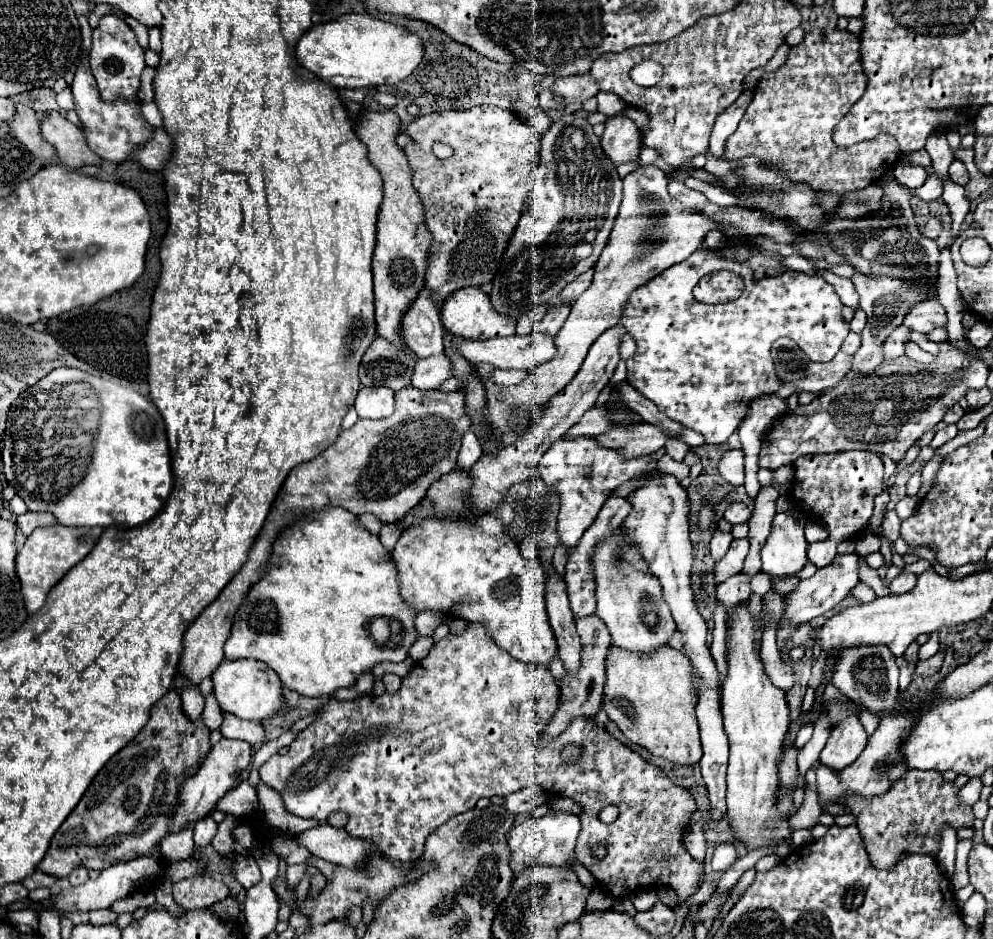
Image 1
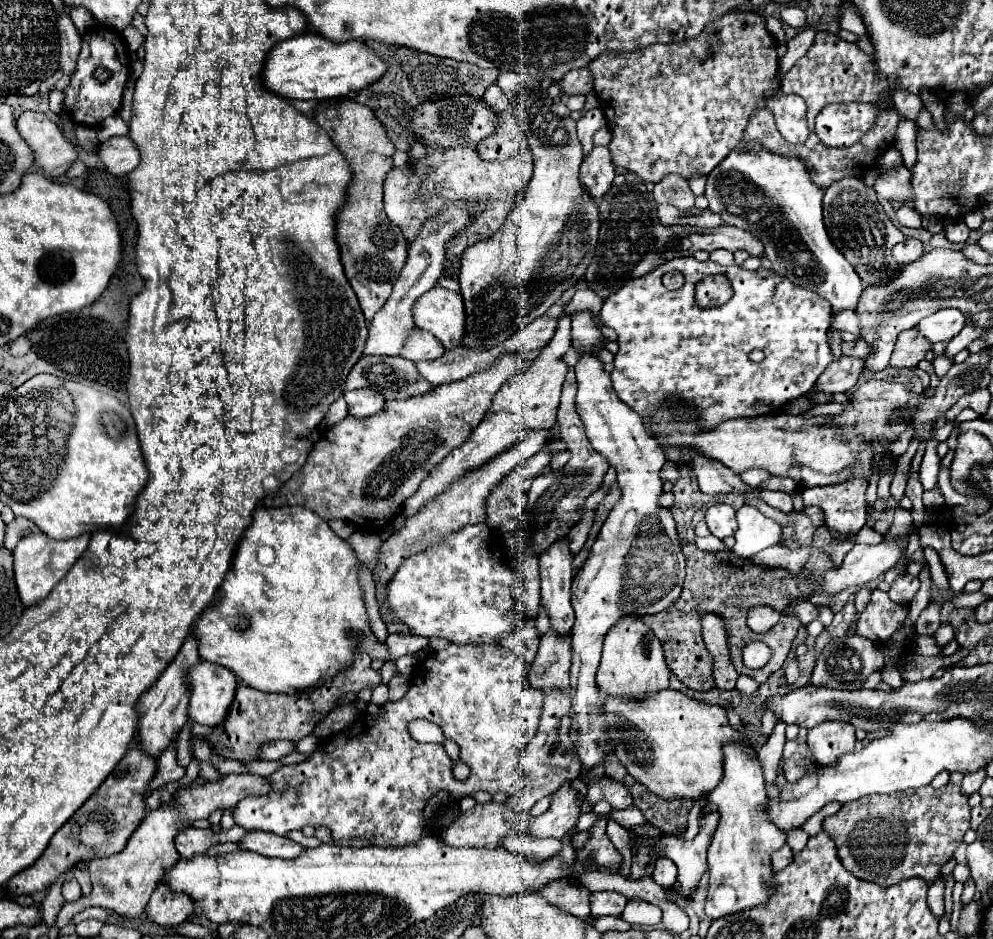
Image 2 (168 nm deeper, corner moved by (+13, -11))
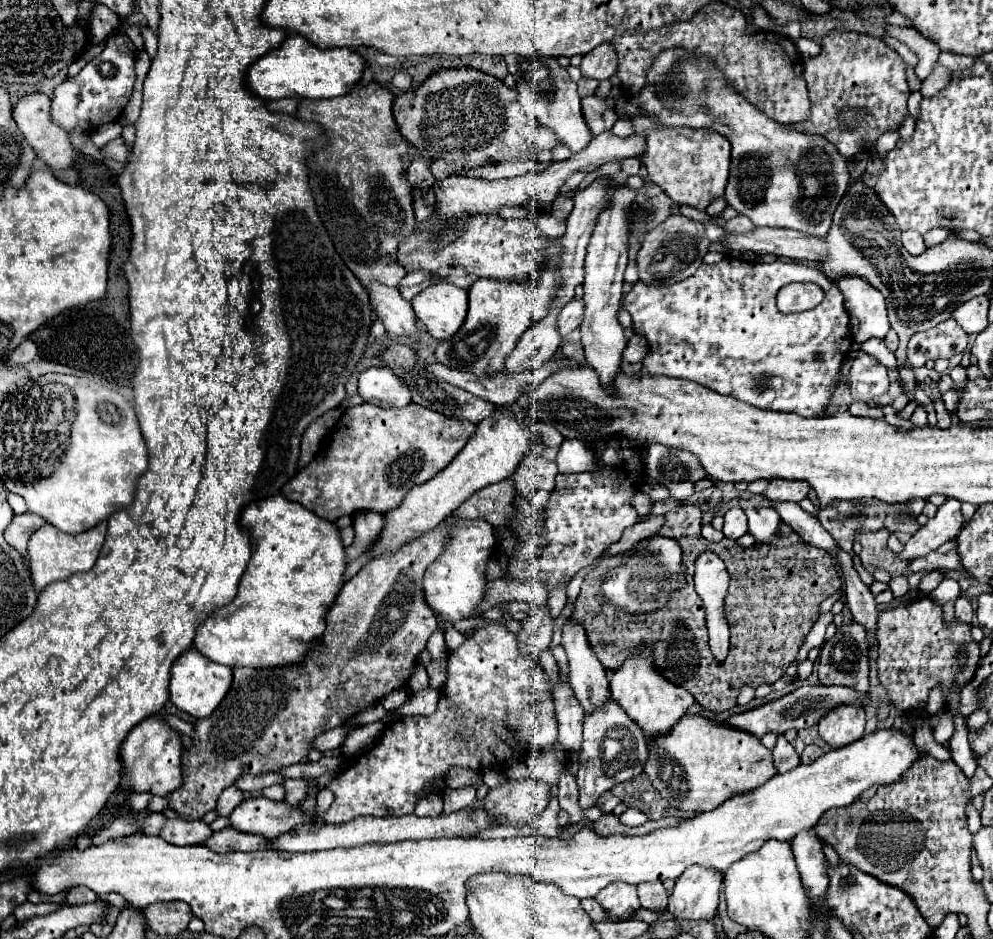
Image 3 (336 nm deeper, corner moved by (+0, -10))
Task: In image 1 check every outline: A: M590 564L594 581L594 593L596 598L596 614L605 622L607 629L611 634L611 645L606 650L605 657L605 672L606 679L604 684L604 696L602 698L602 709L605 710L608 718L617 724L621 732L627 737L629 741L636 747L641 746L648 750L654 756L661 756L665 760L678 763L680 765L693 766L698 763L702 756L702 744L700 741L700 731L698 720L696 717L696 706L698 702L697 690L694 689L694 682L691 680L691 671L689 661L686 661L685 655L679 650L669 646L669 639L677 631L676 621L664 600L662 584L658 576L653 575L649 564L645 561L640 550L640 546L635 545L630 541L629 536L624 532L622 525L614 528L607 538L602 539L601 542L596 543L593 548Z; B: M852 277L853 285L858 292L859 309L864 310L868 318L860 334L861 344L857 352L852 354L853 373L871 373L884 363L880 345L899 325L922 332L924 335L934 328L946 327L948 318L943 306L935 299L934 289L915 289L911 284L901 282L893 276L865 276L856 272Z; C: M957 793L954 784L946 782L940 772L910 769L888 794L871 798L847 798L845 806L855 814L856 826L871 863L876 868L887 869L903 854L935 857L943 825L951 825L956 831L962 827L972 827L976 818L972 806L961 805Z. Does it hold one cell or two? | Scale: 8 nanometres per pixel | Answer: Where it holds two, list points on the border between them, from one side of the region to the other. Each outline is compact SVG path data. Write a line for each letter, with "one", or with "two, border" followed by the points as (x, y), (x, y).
A: two, border (667, 644), (663, 643), (645, 652), (611, 645)
B: two, border (934, 298), (926, 298), (923, 301), (912, 304), (901, 319), (902, 324)
C: one

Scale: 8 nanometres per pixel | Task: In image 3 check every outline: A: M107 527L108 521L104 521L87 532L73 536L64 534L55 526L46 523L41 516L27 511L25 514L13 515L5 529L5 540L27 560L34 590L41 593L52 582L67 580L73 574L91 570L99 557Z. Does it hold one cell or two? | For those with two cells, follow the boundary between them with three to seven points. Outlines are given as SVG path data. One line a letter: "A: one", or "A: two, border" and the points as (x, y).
A: two, border (45, 523), (28, 538), (26, 558)

